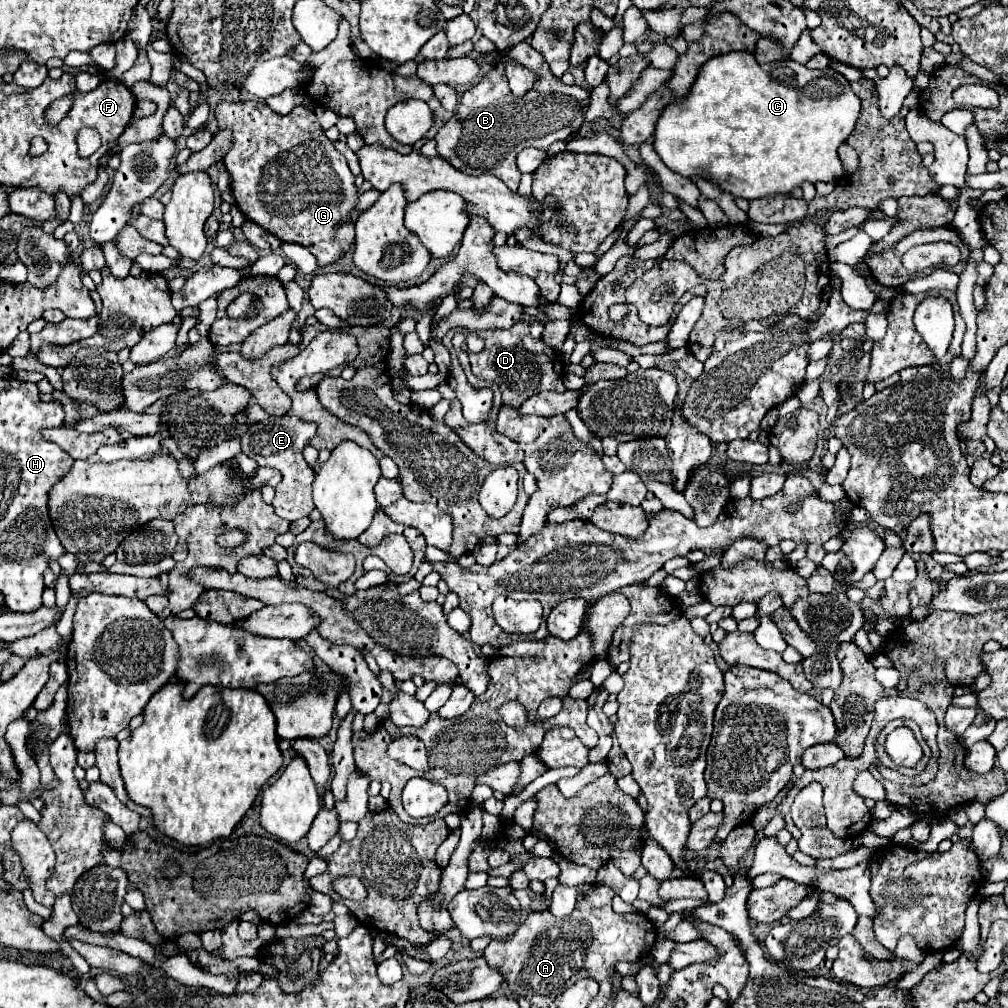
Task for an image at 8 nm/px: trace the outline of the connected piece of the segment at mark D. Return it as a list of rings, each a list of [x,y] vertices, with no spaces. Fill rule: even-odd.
[[[518,321],[508,331],[480,331],[484,337],[484,349],[478,355],[472,355],[472,373],[484,381],[494,381],[500,387],[504,405],[520,407],[528,397],[540,391],[556,391],[564,393],[564,361],[560,351],[548,347],[542,339],[534,339],[530,335],[530,323]]]

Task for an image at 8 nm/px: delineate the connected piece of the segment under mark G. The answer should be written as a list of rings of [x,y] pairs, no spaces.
[[[252,99],[220,103],[216,107],[216,121],[220,131],[232,131],[232,145],[226,151],[224,165],[232,179],[232,195],[244,217],[276,235],[280,241],[304,245],[318,259],[318,267],[340,263],[354,245],[354,221],[348,217],[354,213],[360,195],[354,173],[350,171],[344,155],[340,155],[332,141],[324,135],[314,111],[304,105],[296,105],[288,115],[278,115],[264,101]]]

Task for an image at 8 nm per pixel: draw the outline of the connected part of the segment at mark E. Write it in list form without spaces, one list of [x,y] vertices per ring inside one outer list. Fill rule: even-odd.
[[[282,415],[282,417],[270,417],[268,421],[258,421],[252,423],[242,437],[242,451],[256,459],[260,467],[274,467],[282,473],[282,481],[276,487],[276,497],[272,501],[272,507],[278,517],[286,521],[298,521],[302,517],[308,517],[310,511],[314,509],[312,503],[312,481],[314,481],[314,471],[310,465],[304,461],[304,447],[310,443],[310,439],[316,433],[316,425],[312,421],[302,421],[302,417],[294,415]]]

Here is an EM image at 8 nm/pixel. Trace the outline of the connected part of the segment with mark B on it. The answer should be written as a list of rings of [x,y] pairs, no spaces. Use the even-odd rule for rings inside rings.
[[[528,43],[512,47],[508,57],[526,65],[536,75],[534,87],[526,91],[524,97],[514,97],[508,87],[504,67],[496,65],[494,71],[486,73],[482,81],[472,85],[472,89],[462,95],[460,107],[454,111],[452,119],[436,133],[436,143],[438,155],[452,167],[462,169],[468,175],[492,173],[516,191],[522,177],[520,169],[516,169],[518,153],[524,147],[548,149],[550,143],[566,141],[570,135],[578,133],[590,103],[590,91],[578,85],[564,85],[548,71],[548,63],[542,53],[532,49]]]

